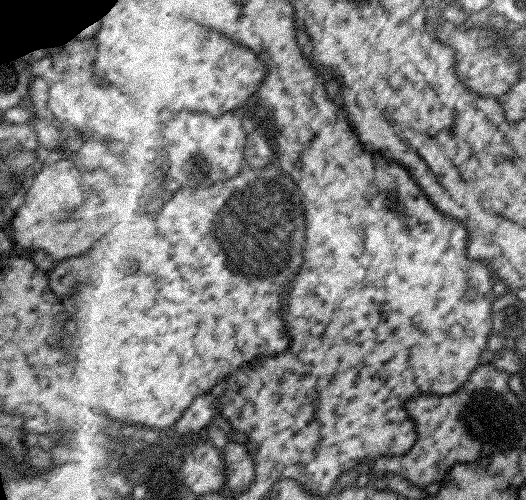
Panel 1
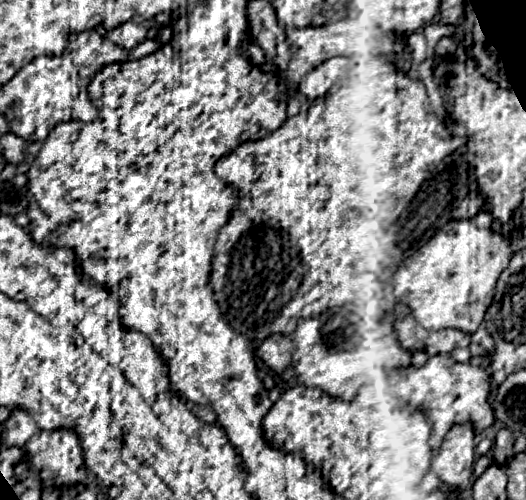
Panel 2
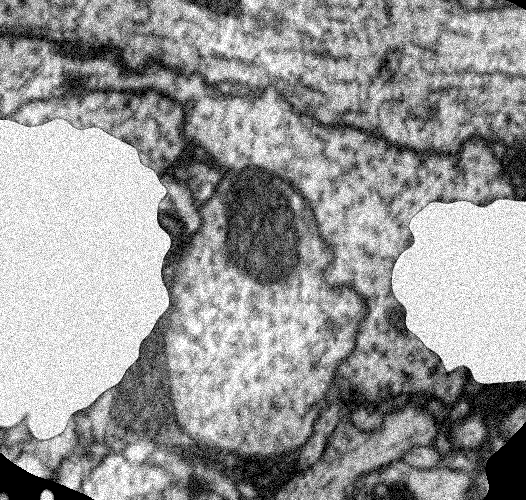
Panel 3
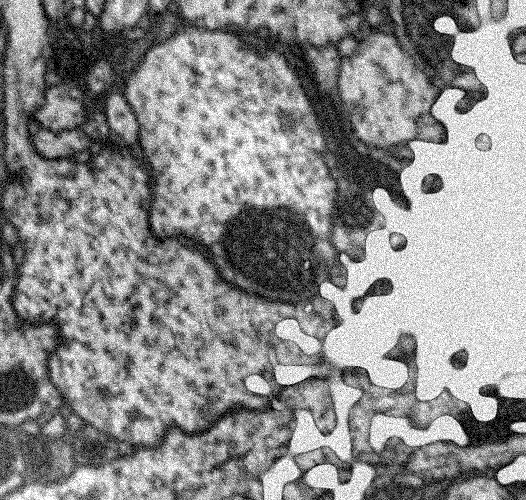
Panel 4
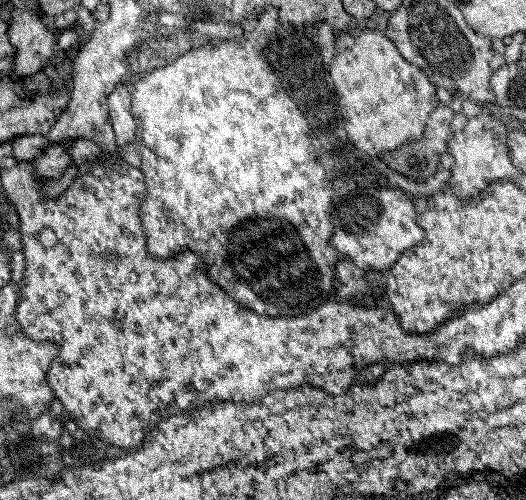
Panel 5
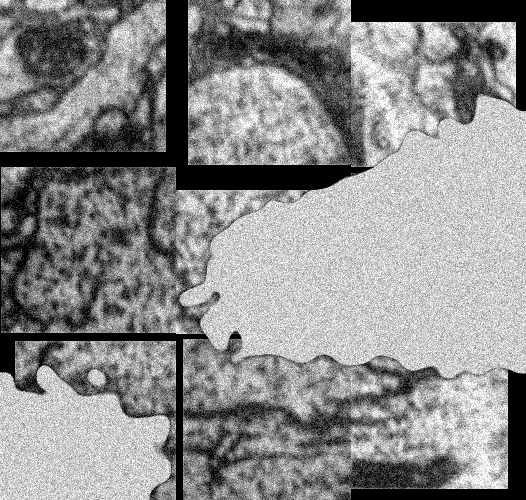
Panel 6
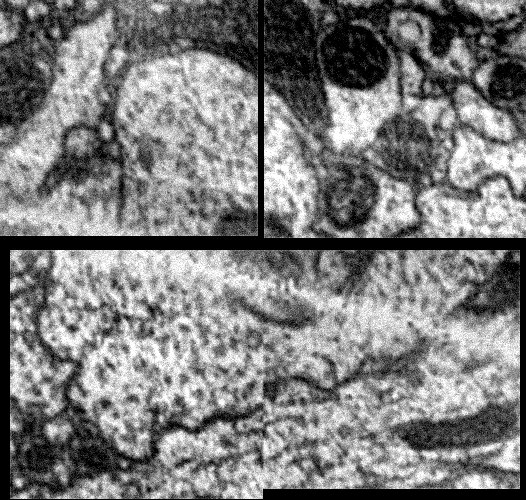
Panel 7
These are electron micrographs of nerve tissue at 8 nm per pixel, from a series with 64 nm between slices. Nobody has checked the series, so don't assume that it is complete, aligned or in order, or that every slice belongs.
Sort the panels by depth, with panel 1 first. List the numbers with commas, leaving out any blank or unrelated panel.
1, 4, 2, 5, 3, 6, 7

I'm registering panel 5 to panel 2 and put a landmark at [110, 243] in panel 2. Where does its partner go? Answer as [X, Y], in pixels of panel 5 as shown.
[177, 380]

